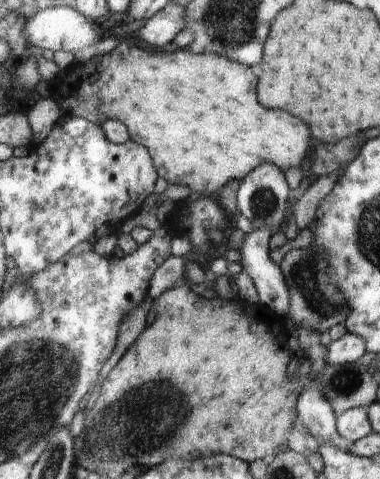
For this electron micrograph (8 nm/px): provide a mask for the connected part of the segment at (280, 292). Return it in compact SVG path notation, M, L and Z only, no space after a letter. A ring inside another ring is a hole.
M275 226L260 227L248 233L242 254L242 268L255 282L259 302L269 306L272 312L285 318L290 312L290 295L281 268L269 258L268 242L278 231Z

